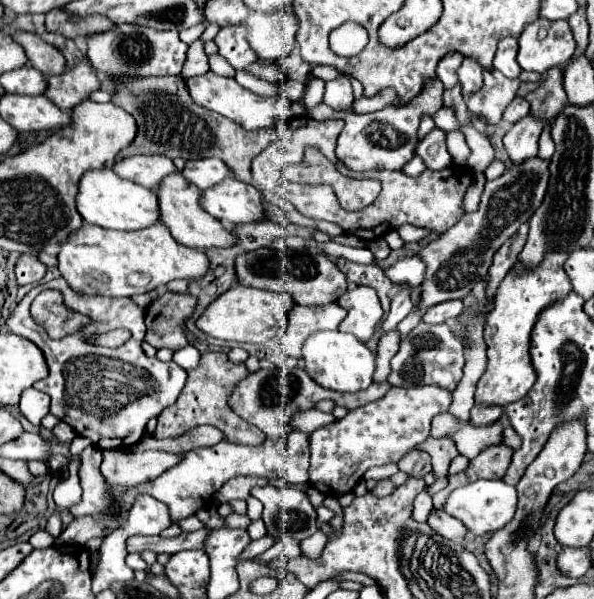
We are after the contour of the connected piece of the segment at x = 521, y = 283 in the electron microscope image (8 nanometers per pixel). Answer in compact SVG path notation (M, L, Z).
M550 250L544 254L544 260L534 268L524 268L522 264L514 264L502 284L498 286L494 308L486 316L484 326L484 342L488 364L484 374L478 380L476 402L488 402L506 406L514 400L526 396L526 392L536 382L536 370L530 358L530 334L542 310L552 306L554 302L564 300L570 294L570 280L564 272L564 262L568 258L566 250Z

